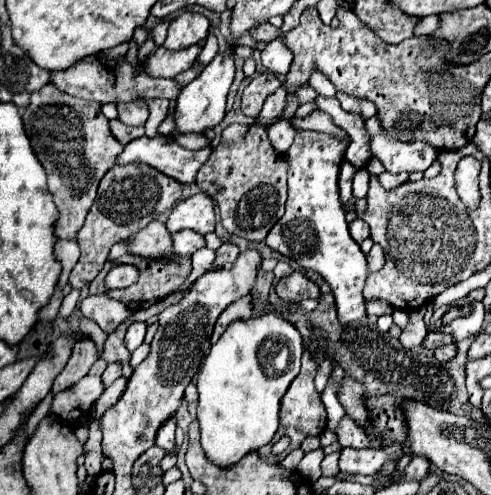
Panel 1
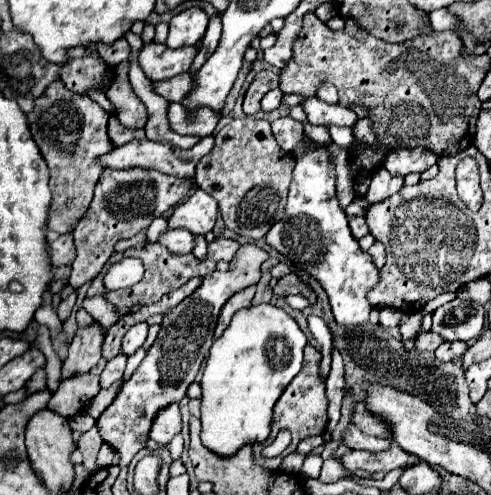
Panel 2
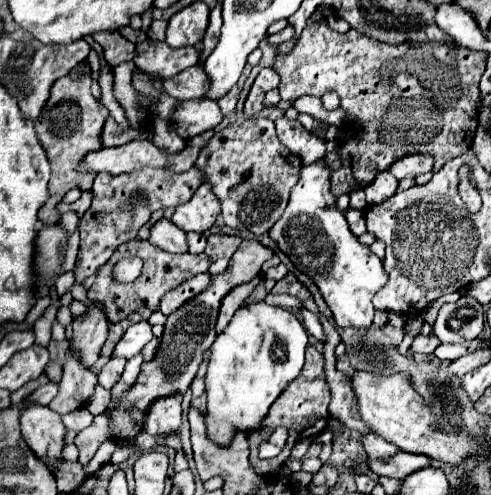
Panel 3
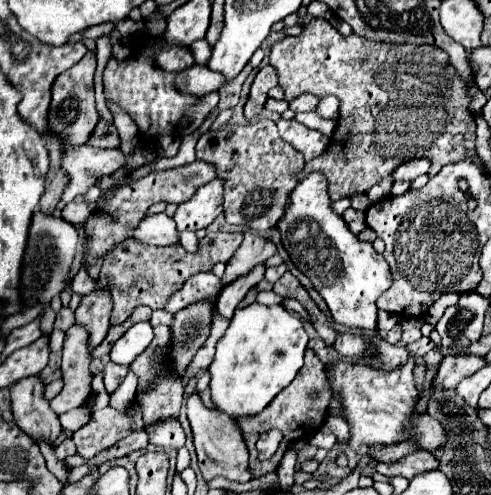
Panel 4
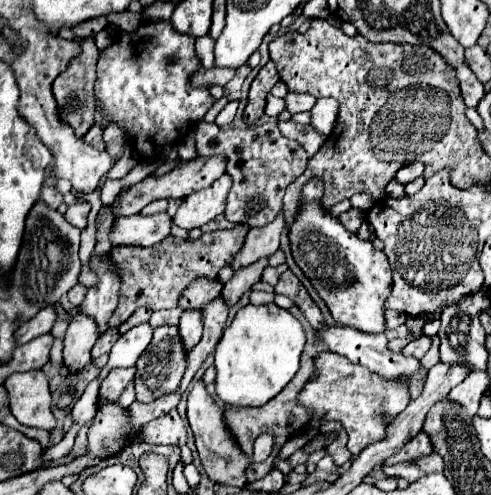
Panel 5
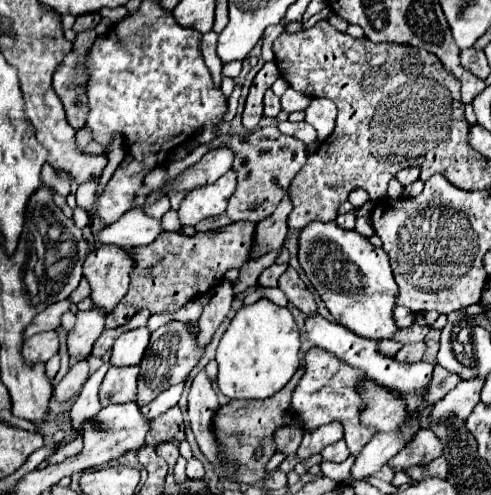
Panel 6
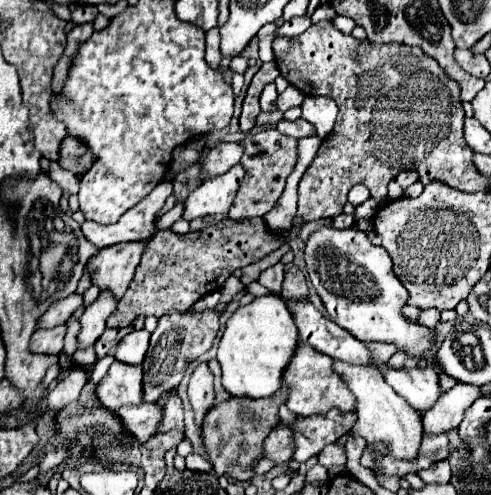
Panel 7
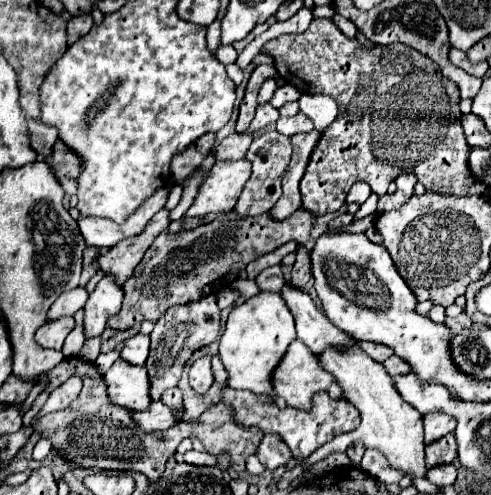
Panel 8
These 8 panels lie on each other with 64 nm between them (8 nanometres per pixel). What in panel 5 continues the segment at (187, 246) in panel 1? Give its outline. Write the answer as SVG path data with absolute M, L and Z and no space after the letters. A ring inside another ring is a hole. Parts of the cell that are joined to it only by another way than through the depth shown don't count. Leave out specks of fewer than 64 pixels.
M168 214L128 216L124 220L116 220L110 232L110 240L114 246L120 244L154 246L170 236L170 228L172 228L172 218Z

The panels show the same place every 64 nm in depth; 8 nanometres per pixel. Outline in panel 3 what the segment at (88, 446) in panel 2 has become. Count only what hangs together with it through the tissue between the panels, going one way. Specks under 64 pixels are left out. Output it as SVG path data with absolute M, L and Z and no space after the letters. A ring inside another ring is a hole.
M98 414L92 426L82 430L75 438L74 443L79 450L78 462L88 464L104 440L108 440L108 426L104 424L104 414Z

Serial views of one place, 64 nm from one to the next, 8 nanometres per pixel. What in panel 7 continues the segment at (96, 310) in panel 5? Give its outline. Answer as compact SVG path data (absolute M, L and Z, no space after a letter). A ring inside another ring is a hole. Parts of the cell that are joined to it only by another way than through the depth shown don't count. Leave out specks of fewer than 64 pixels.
M114 244L102 248L88 260L86 270L90 272L90 278L100 288L100 292L108 290L116 300L124 296L144 246L146 244Z

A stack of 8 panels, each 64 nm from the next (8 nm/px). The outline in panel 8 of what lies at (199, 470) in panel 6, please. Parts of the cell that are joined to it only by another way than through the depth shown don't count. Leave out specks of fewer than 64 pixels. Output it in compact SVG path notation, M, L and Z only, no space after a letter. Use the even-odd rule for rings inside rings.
M196 450L186 452L184 454L184 462L194 464L194 466L216 466L216 458L214 456L208 456L206 452L196 452Z

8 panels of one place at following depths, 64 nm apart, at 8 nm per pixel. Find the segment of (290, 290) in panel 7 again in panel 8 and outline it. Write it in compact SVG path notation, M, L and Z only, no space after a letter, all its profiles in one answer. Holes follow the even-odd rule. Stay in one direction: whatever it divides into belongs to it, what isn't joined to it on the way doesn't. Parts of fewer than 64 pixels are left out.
M298 250L296 254L296 262L290 274L290 286L294 288L302 288L306 282L310 280L310 260L308 260L308 250Z

